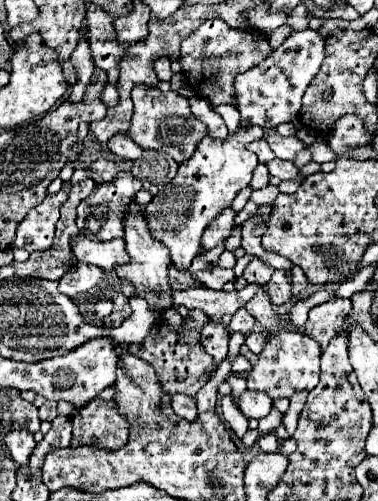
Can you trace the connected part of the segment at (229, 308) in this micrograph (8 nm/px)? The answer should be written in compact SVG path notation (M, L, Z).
M248 284L242 290L224 292L224 290L210 290L210 288L188 288L188 290L174 290L174 306L186 306L188 310L200 308L212 320L222 320L222 324L230 322L230 316L242 308L250 296L258 292L268 292L266 284Z

